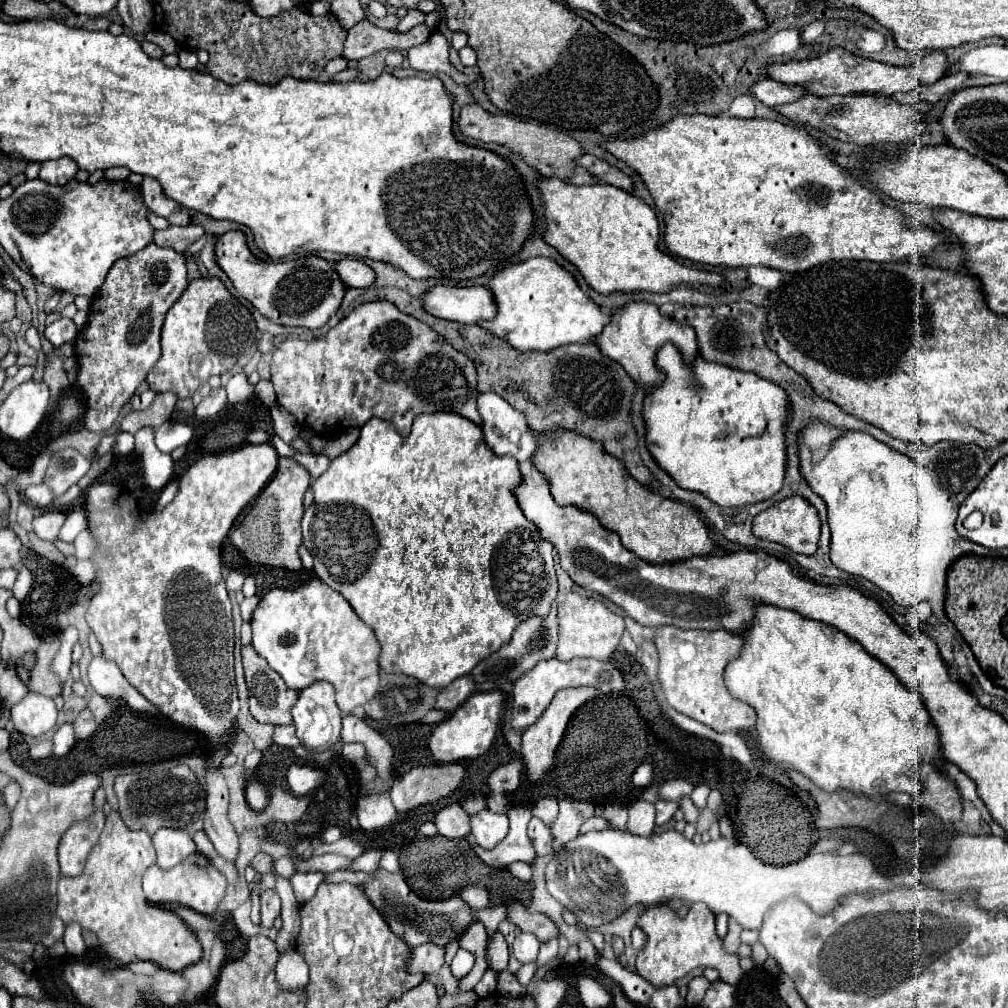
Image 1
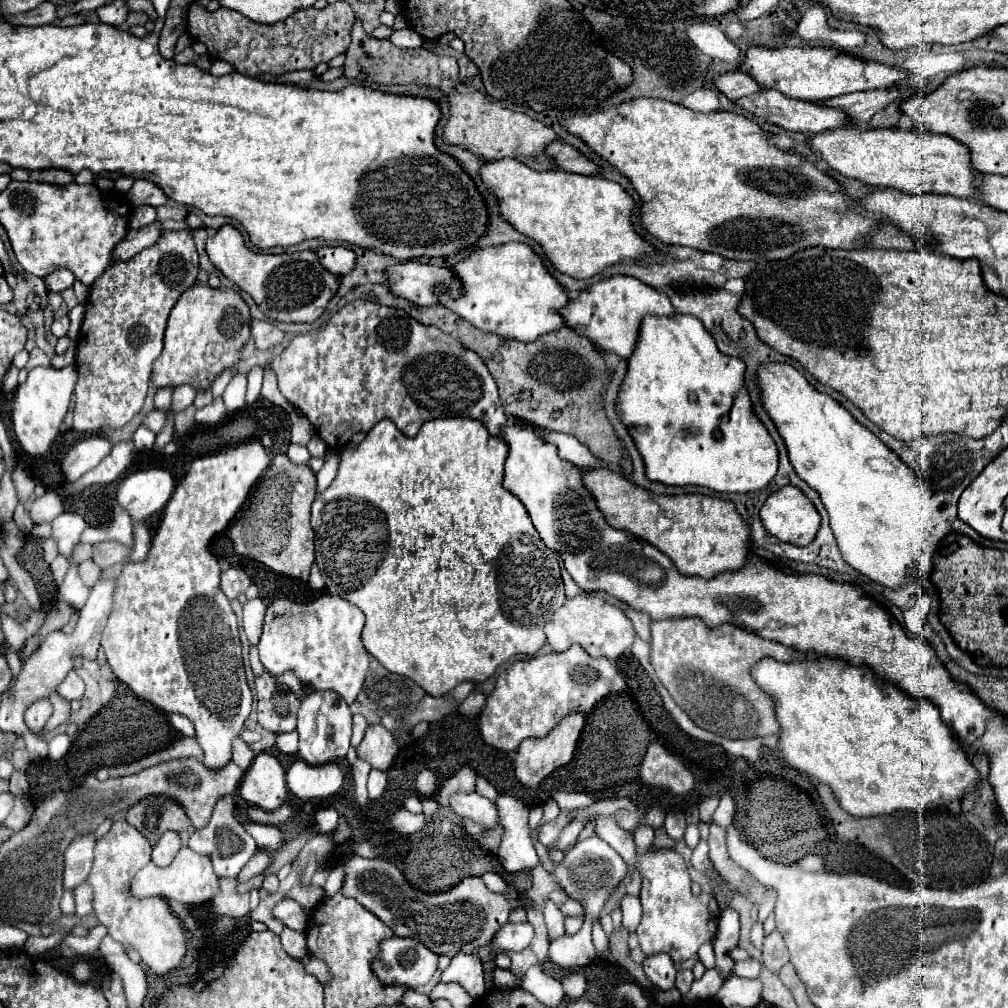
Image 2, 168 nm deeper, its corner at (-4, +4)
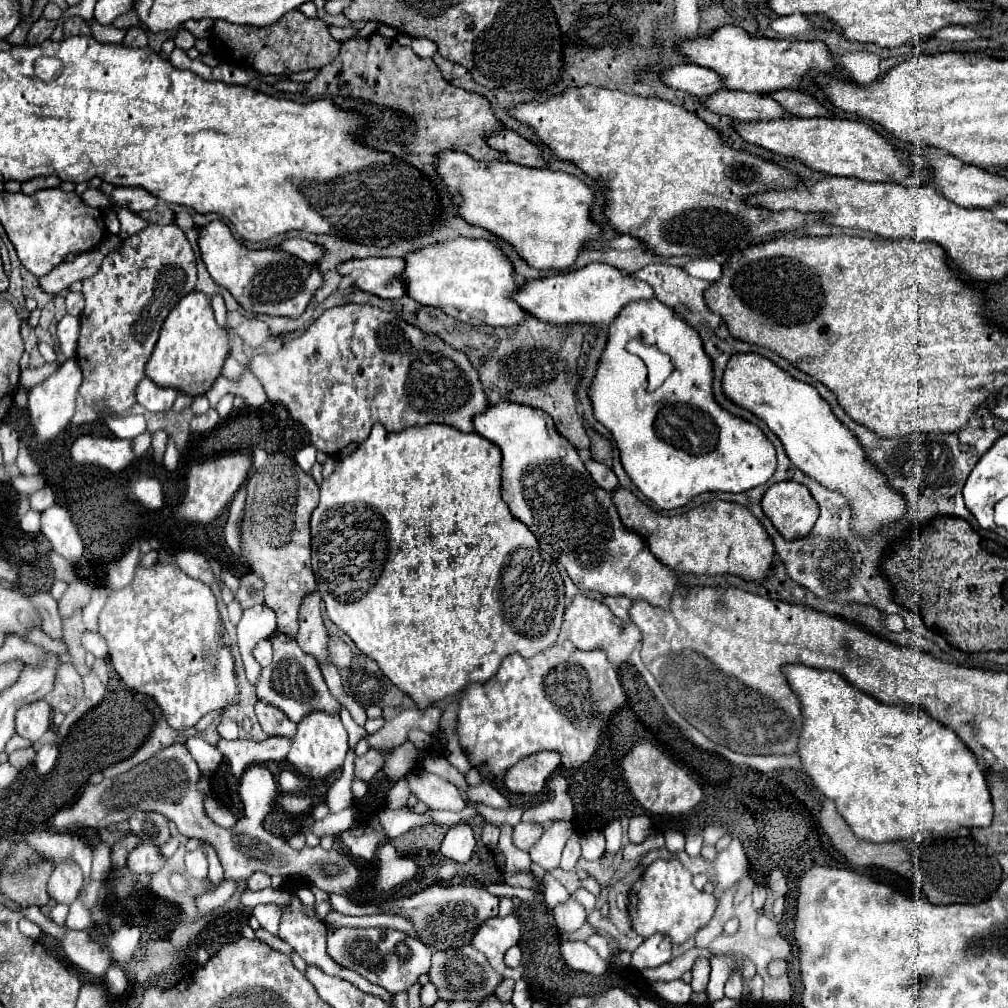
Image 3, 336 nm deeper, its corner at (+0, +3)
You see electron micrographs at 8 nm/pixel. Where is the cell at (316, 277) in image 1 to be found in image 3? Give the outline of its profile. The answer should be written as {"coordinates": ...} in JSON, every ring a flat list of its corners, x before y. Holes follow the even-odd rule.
{"coordinates":[[214,220,200,228,198,246,212,280,226,288,246,312,298,318,322,284,320,270,314,264,282,250,250,250,232,236,222,220]]}

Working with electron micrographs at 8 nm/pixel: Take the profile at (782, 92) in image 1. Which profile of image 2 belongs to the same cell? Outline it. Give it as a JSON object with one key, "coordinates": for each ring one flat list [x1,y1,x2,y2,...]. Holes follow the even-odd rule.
{"coordinates":[[734,71,734,73,726,73,722,77,716,79,716,87,732,101,746,97,746,95,754,95,764,91,764,87,760,87,752,77,748,77,748,73,744,71]]}

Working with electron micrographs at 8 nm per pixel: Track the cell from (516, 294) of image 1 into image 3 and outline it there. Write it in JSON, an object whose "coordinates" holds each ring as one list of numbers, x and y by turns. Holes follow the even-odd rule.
{"coordinates":[[454,238,424,246,404,256,406,268,400,274,406,286,406,296,412,300,440,308,444,314,466,324,512,326,522,322,528,314,516,306,510,292,518,288,514,270,508,258,488,240]]}

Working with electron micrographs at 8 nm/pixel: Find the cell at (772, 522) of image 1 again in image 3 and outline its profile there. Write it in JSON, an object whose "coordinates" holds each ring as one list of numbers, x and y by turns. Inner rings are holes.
{"coordinates":[[778,482,762,498,762,510,786,540,804,538,818,520,818,504,798,482]]}

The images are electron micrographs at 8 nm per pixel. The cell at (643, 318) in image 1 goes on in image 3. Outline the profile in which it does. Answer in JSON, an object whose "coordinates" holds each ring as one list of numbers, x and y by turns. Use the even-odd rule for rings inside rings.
{"coordinates":[[588,264,584,268,566,274,560,272,546,278,526,280,524,284,520,284,516,292,512,292,512,300,516,300,520,308,536,316,538,320,550,324,580,322,580,324,592,324,602,330,608,328,608,324,616,318,616,314,622,310,624,304,642,298,654,298,652,288,634,276,622,276,620,270,608,264]]}

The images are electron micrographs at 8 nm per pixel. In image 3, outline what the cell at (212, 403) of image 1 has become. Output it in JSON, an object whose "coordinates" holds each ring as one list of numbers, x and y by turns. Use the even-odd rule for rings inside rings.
{"coordinates":[[208,410,190,422,190,432,192,434,205,434,215,429,219,425,218,422,220,422,220,418,218,418,216,410]]}

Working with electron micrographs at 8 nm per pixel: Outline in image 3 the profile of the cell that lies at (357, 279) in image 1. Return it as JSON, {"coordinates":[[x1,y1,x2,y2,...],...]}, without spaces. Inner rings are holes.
{"coordinates":[[288,238,278,248,306,260,308,264,316,264,324,254,324,250,318,244,312,244,312,242,304,240,304,238]]}

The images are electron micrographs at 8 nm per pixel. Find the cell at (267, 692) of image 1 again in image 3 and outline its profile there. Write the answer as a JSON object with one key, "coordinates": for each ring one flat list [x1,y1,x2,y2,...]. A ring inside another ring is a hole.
{"coordinates":[[258,702,256,704,256,716,258,716,258,722,260,722,262,730,268,736,286,736,286,738,292,738,296,734,296,724,292,720,288,720,288,716,284,716,284,712,280,712,272,704]]}

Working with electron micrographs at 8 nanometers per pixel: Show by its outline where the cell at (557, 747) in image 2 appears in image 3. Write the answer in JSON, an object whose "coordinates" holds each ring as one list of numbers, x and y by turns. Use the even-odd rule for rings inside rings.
{"coordinates":[[540,752,520,760,504,776,504,784,514,794,540,794,548,776,560,766,556,752]]}

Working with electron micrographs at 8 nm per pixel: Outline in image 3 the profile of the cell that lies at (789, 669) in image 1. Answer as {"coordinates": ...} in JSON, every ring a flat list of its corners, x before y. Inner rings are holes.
{"coordinates":[[800,664,784,668,790,688,802,700,804,726,798,754,814,786,836,804,836,810,852,832,868,842,952,838,960,828,986,828,992,824,994,806,984,784,984,772,966,744,948,726,934,720,924,708,906,704,884,704,854,688,838,672]]}

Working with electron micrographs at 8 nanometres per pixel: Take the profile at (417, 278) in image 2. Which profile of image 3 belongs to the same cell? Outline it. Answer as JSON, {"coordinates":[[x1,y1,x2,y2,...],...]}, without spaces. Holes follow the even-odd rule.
{"coordinates":[[364,258,348,260,336,266,340,276,354,274,354,288,384,300,396,300,404,296,406,286,398,276,402,268,402,258]]}

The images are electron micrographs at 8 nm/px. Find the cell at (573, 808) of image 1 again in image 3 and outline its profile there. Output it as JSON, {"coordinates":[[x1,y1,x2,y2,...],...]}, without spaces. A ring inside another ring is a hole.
{"coordinates":[[520,822,514,826,514,832,512,832,512,842,516,848,520,850,530,850,530,846,542,836,544,828,540,824,526,824,526,822]]}

